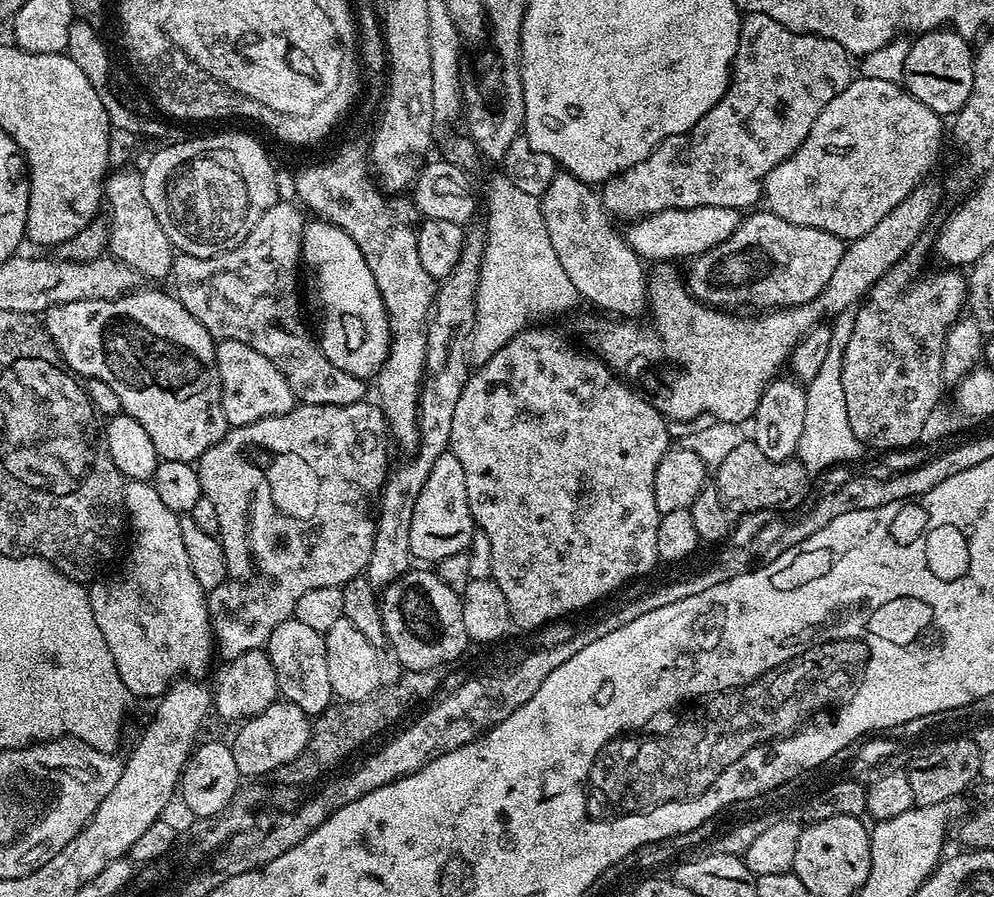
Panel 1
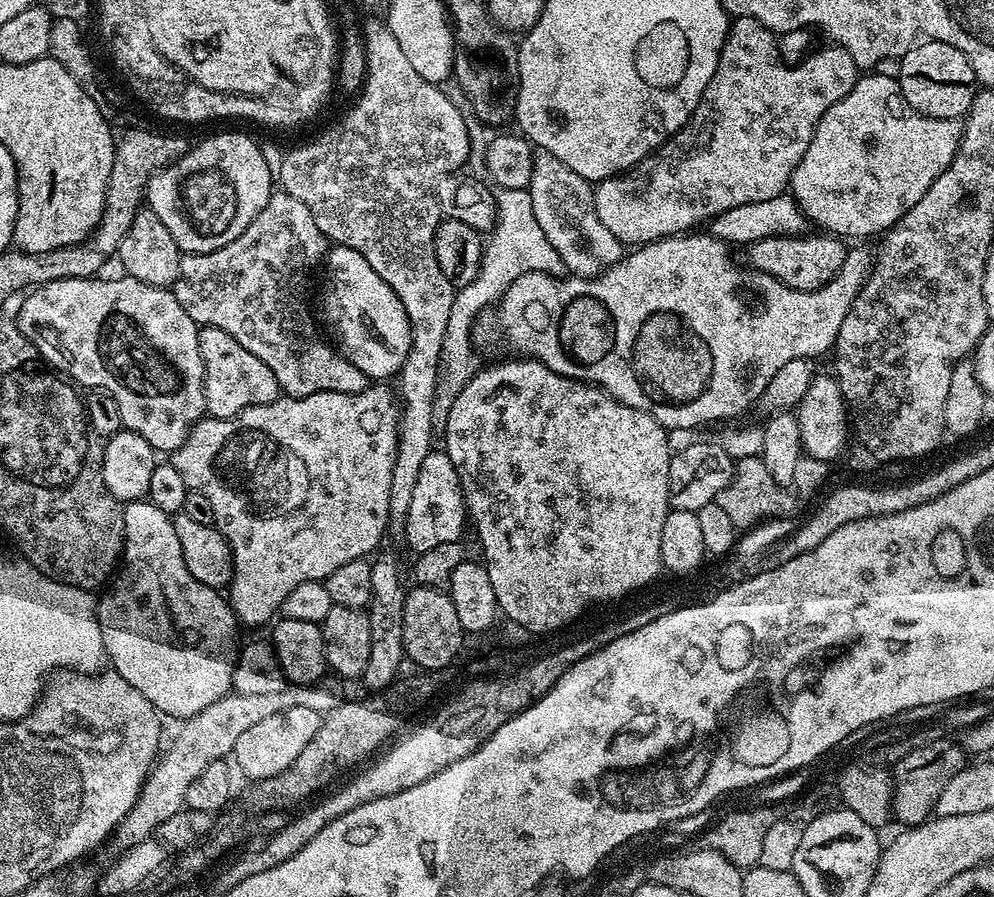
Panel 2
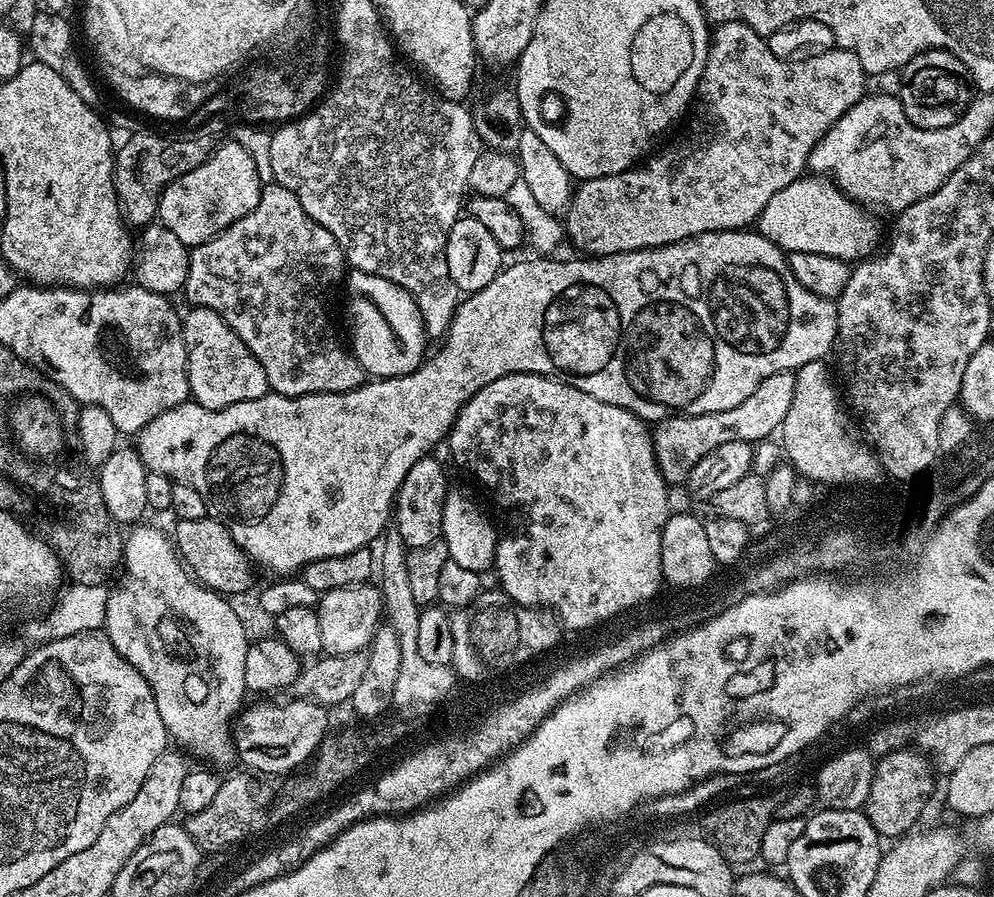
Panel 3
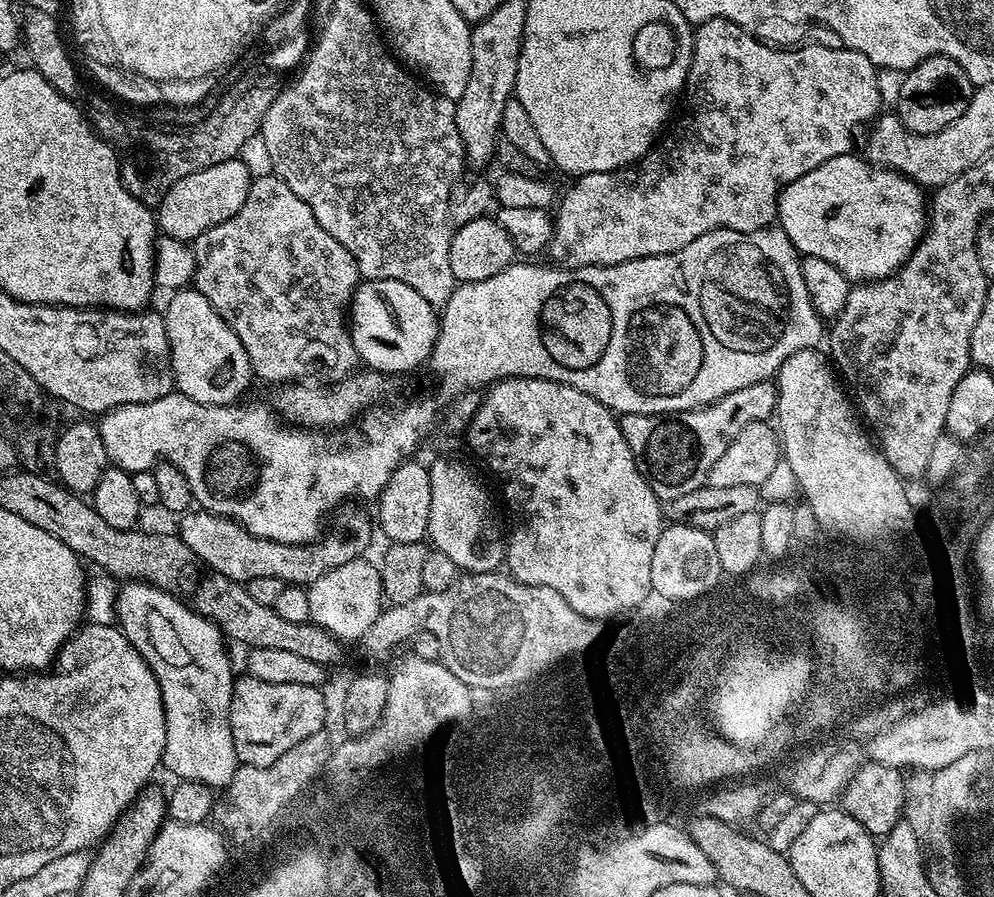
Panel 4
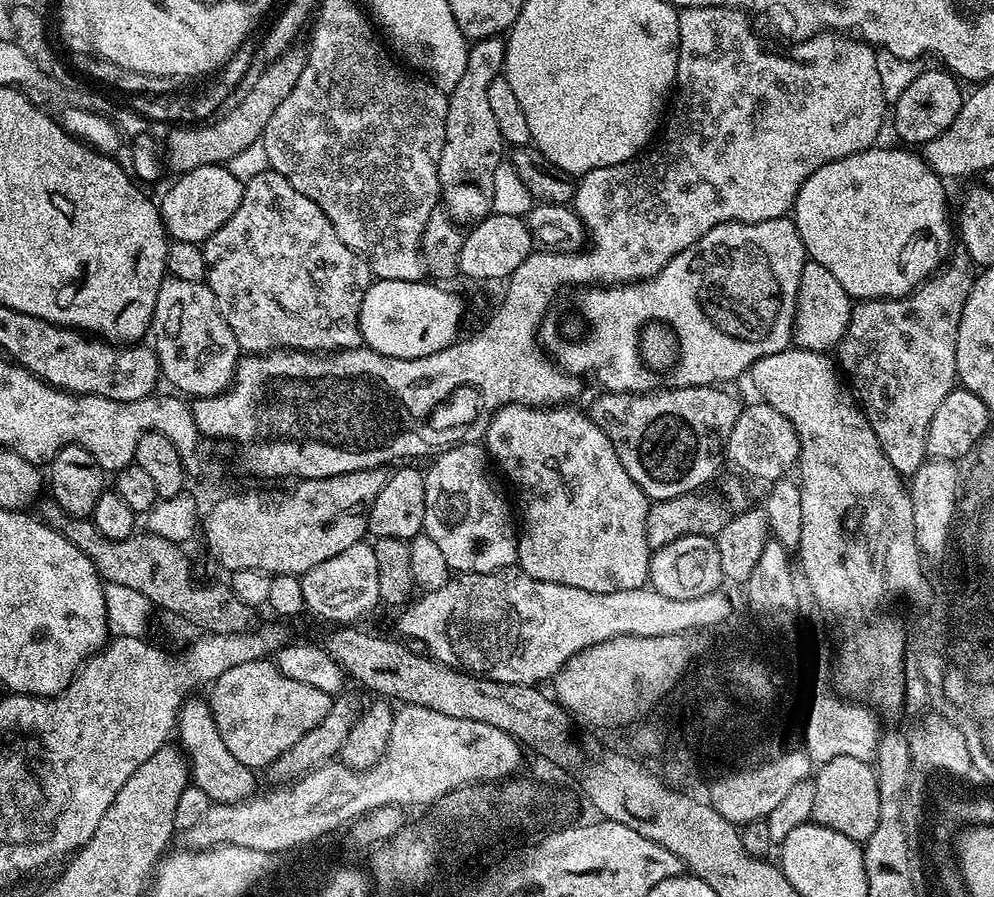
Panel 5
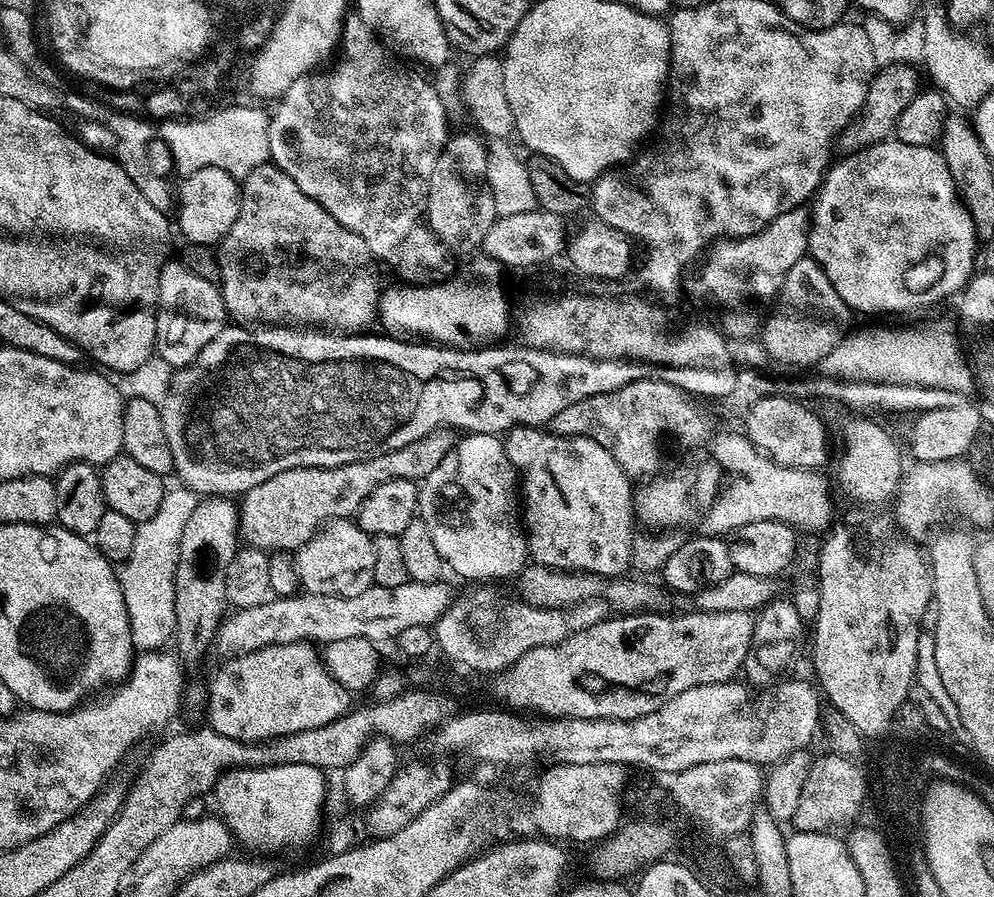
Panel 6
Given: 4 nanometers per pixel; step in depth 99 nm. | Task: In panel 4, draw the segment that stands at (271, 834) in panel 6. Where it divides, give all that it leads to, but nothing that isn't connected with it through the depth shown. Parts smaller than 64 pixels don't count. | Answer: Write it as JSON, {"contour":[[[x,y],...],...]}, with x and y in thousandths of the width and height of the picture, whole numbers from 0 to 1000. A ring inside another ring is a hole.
{"contour":[[[140,649],[126,650],[118,659],[117,691],[161,766],[167,800],[164,855],[169,855],[178,871],[201,872],[214,881],[225,881],[239,855],[235,823],[227,805],[235,753],[233,736],[225,728],[225,706],[167,658]]]}

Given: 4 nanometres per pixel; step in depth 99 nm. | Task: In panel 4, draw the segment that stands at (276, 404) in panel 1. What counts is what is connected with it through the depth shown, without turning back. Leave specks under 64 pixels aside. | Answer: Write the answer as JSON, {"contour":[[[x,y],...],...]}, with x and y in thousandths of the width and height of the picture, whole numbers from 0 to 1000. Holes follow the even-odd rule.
{"contour":[[[190,319],[180,326],[174,326],[168,331],[169,344],[164,344],[163,351],[167,359],[167,377],[171,381],[171,395],[173,396],[173,423],[176,431],[184,441],[191,443],[195,448],[204,450],[223,450],[233,453],[238,449],[237,446],[249,433],[249,427],[255,427],[254,405],[247,395],[247,386],[231,368],[231,363],[203,332],[203,328],[197,324],[196,320]]]}

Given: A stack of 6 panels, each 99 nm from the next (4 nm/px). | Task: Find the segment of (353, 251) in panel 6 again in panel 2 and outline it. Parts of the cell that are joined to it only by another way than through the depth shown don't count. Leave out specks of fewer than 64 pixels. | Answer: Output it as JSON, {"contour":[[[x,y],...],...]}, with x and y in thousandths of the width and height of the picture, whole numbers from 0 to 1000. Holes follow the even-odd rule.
{"contour":[[[275,213],[274,220],[264,230],[264,239],[235,265],[227,274],[214,281],[190,281],[181,287],[181,308],[177,311],[175,324],[183,346],[191,350],[191,355],[199,363],[208,363],[227,368],[256,399],[264,399],[272,412],[276,412],[276,421],[280,421],[280,430],[287,441],[311,441],[317,437],[339,437],[340,439],[360,439],[372,431],[372,420],[364,417],[360,408],[351,404],[350,398],[338,392],[325,379],[318,375],[318,361],[314,358],[314,348],[310,344],[310,311],[318,298],[323,298],[332,269],[320,256],[320,247],[316,247],[316,239],[300,221],[288,213]]]}

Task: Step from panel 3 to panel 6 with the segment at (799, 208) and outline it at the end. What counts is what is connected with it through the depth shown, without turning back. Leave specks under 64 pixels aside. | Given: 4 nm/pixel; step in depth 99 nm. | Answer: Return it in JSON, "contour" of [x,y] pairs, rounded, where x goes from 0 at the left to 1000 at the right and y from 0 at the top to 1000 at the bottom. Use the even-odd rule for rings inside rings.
{"contour":[[[894,154],[883,161],[877,161],[866,169],[859,169],[842,177],[829,193],[824,211],[815,232],[815,253],[813,255],[813,281],[818,290],[822,290],[835,310],[835,319],[843,323],[843,332],[851,337],[851,341],[858,348],[913,348],[916,343],[930,343],[933,339],[942,339],[953,330],[961,331],[970,324],[970,318],[978,311],[980,300],[984,294],[984,264],[982,253],[972,234],[966,216],[962,212],[962,204],[952,185],[950,174],[938,163],[915,163],[911,158]]]}

